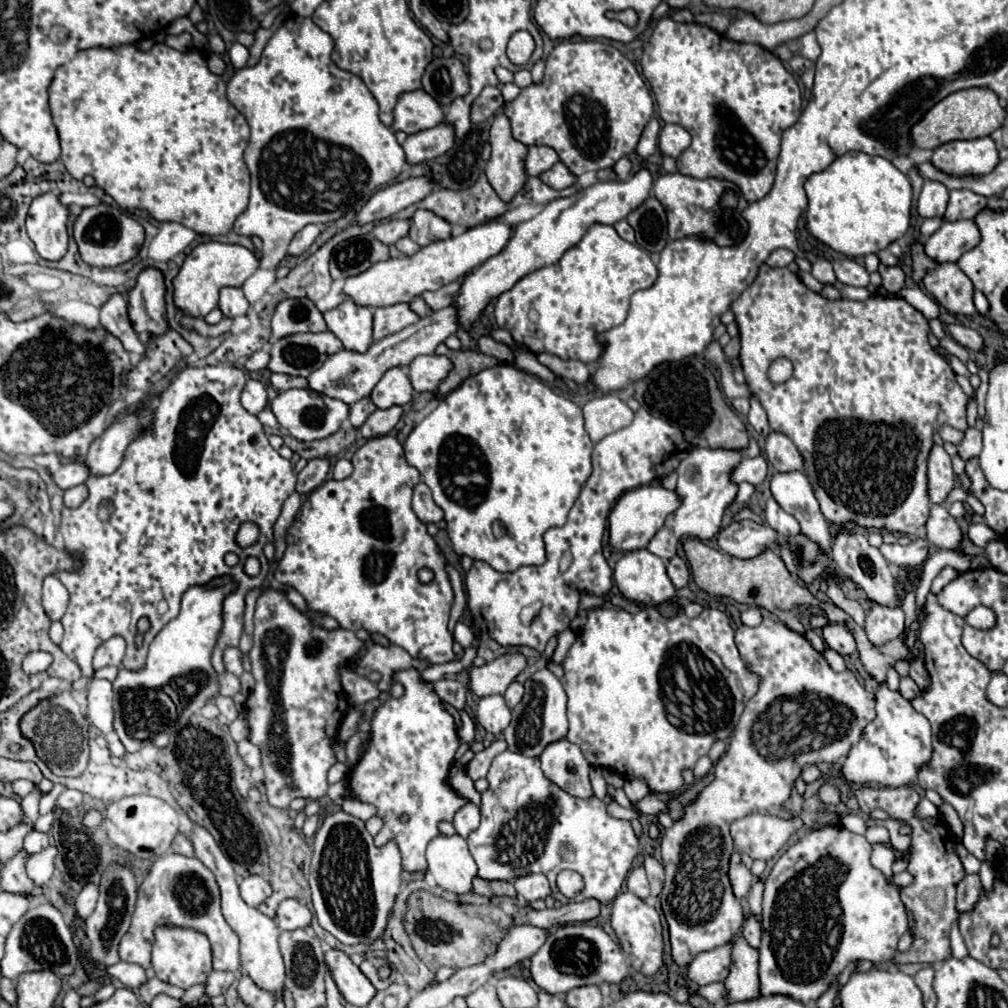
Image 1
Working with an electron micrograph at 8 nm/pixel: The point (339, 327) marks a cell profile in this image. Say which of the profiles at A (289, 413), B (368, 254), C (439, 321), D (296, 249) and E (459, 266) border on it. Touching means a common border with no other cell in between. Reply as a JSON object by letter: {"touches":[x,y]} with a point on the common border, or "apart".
{"A":"apart","B":"apart","C":{"touches":[359,351]},"D":"apart","E":{"touches":[361,305]}}

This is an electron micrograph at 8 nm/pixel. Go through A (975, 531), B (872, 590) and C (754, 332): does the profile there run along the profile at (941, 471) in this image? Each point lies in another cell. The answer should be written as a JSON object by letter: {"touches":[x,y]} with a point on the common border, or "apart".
{"A":"apart","B":"apart","C":{"touches":[926,474]}}

